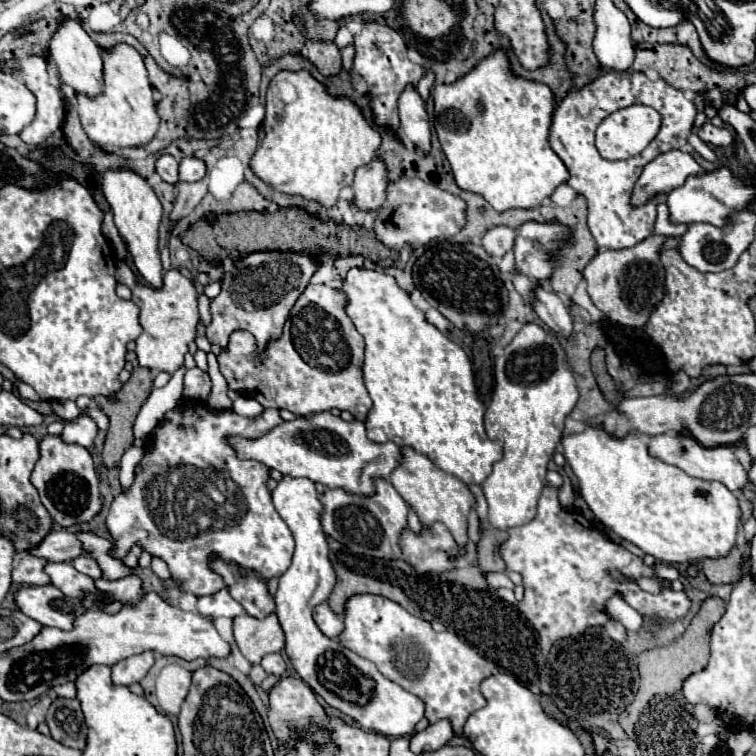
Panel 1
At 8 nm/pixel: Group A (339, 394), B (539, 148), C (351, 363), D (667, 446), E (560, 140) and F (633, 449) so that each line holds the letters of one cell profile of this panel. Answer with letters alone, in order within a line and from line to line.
A C
B
D
E
F

